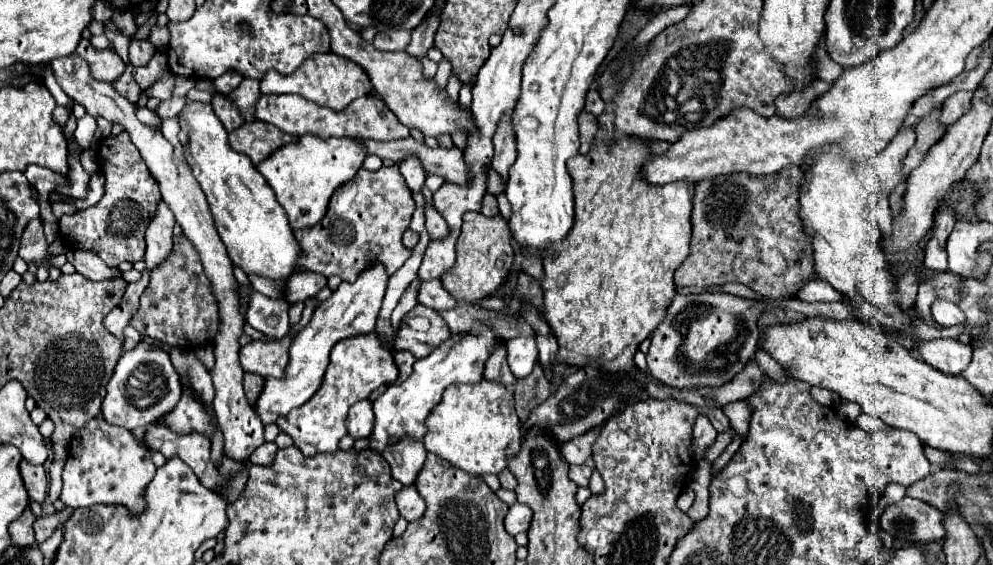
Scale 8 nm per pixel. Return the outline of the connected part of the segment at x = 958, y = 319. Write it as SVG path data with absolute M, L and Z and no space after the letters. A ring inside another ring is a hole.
M947 301L933 303L931 313L933 313L933 319L935 319L941 327L951 327L951 325L961 325L961 323L965 323L965 315L963 315L963 311L959 309L959 305L955 305L955 303L947 303Z

